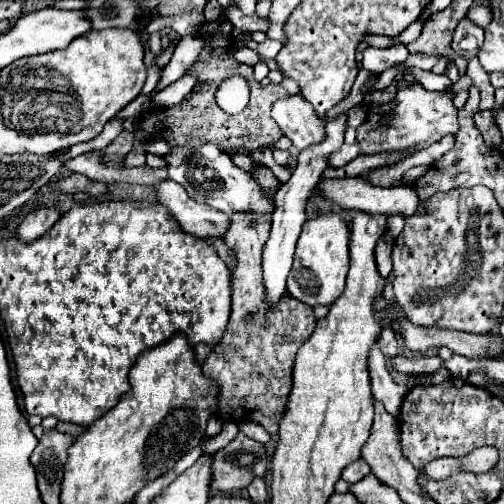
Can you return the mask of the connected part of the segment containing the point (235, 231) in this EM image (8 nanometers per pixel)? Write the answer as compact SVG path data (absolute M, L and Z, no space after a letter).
M231 214L231 228L225 234L225 244L235 252L237 268L233 272L233 306L227 330L213 352L203 362L203 374L215 380L221 388L219 418L241 422L257 422L269 434L279 432L281 416L287 408L287 398L293 382L293 360L301 344L309 340L317 324L313 308L283 296L277 310L269 310L263 302L261 250L269 238L271 222L263 216Z

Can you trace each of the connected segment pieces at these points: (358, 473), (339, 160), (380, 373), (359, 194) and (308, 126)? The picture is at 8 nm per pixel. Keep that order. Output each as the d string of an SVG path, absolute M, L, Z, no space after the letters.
M359 458L359 460L349 464L343 470L341 478L349 484L354 484L370 473L370 466L365 462L365 460L363 460L363 458Z
M343 144L343 148L339 148L339 150L329 158L329 166L331 166L331 168L339 168L339 166L351 162L355 156L359 156L359 144Z
M373 344L371 354L369 354L369 376L371 376L371 390L373 390L375 400L383 402L385 410L389 414L393 414L395 420L399 422L399 410L401 410L403 398L407 394L407 388L397 386L391 380L387 368L385 368L385 356L381 354L377 344Z
M343 178L343 180L321 180L319 188L325 198L339 204L341 208L355 208L355 210L369 212L369 214L383 214L383 216L401 214L401 216L409 218L409 216L413 216L413 212L417 210L417 204L419 204L419 198L417 198L413 186L405 186L405 184L383 188L383 186L373 186L371 182L367 182L363 178Z
M301 96L277 100L273 106L273 118L299 150L325 140L325 120L317 120L317 116L313 116L313 108L309 108Z

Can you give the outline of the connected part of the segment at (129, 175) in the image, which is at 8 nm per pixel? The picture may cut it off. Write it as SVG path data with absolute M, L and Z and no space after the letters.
M123 130L117 140L113 140L103 150L93 150L87 154L81 154L73 160L65 162L65 168L75 174L85 174L91 180L103 182L103 184L115 184L115 182L129 182L129 184L145 184L145 186L157 186L159 182L167 180L165 168L149 168L137 166L137 168L125 168L123 160L133 148L135 134L129 130Z

